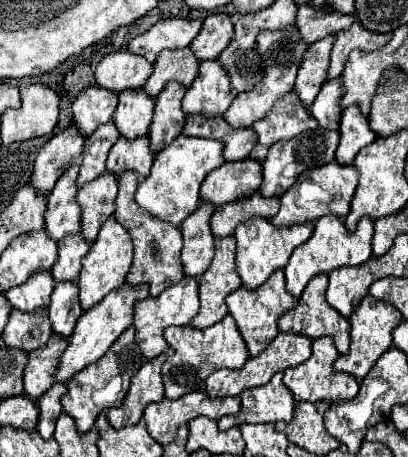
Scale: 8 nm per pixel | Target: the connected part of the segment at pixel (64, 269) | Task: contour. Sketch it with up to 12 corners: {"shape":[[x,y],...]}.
{"shape":[[80,233],[58,243],[56,281],[74,281],[90,245]]}

